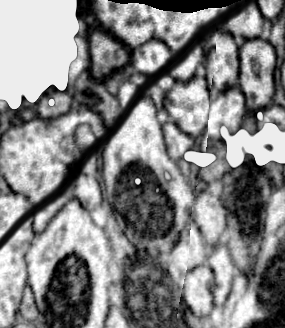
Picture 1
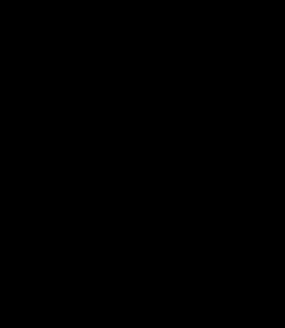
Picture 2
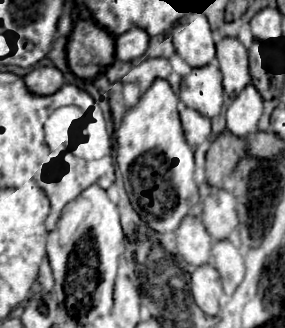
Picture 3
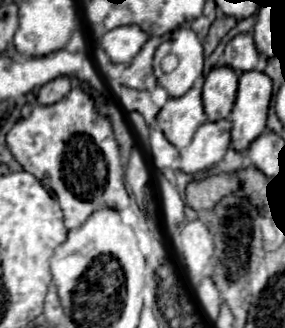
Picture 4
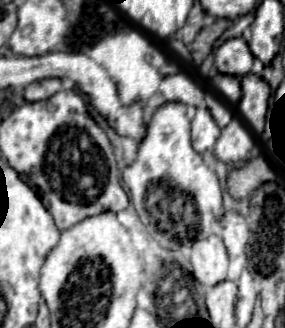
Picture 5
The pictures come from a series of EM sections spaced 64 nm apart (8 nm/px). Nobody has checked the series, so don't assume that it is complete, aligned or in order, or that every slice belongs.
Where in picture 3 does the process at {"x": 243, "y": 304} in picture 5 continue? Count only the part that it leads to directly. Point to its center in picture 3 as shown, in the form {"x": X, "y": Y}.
{"x": 228, "y": 260}

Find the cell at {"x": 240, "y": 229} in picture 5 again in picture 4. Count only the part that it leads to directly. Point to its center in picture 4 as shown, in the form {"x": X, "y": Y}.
{"x": 195, "y": 239}

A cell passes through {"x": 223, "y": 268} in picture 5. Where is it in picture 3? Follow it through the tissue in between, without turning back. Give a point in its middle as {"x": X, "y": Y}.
{"x": 193, "y": 242}

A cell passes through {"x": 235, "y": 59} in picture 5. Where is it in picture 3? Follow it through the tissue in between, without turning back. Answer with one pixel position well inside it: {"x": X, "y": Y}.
{"x": 267, "y": 27}

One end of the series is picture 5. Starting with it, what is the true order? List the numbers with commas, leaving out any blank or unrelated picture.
5, 4, 1, 3

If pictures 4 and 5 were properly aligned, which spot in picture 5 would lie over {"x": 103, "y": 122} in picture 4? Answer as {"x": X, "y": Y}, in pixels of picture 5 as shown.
{"x": 98, "y": 119}

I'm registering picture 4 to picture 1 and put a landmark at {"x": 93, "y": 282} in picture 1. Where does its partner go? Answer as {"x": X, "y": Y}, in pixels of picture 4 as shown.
{"x": 127, "y": 276}

